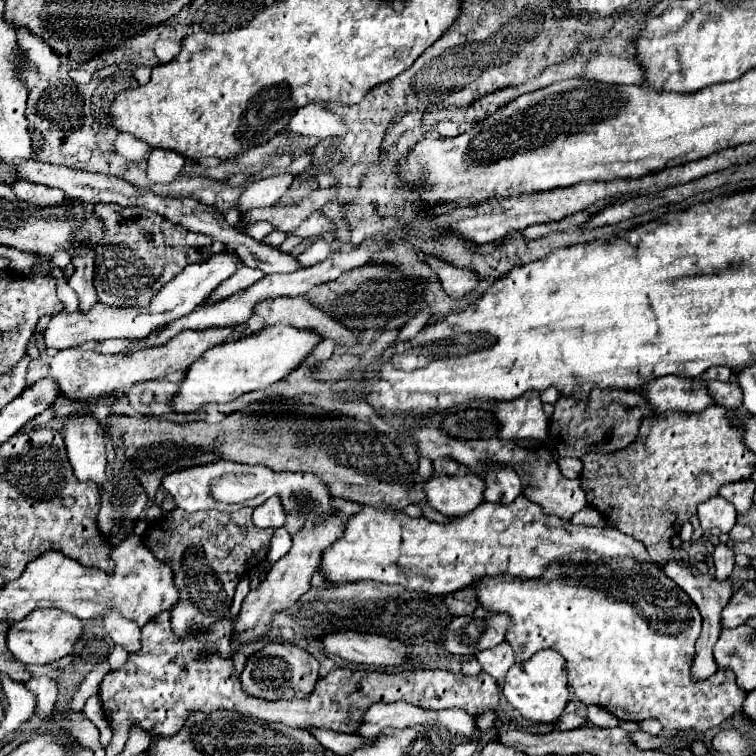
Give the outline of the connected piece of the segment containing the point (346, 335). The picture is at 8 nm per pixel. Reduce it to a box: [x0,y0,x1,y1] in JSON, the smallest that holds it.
[255,296,357,344]

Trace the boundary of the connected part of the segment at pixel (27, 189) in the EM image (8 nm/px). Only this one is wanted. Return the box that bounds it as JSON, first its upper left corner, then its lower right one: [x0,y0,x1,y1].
[11,180,63,208]

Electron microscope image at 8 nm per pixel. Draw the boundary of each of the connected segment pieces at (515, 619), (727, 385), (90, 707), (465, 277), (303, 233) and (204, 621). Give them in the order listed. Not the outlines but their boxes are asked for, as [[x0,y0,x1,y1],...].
[[475,552,745,734],[707,382,743,410],[83,696,111,746],[427,258,477,298],[291,212,335,238],[143,508,273,638]]

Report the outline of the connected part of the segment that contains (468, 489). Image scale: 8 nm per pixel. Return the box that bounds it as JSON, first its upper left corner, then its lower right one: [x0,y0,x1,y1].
[425,474,485,516]

